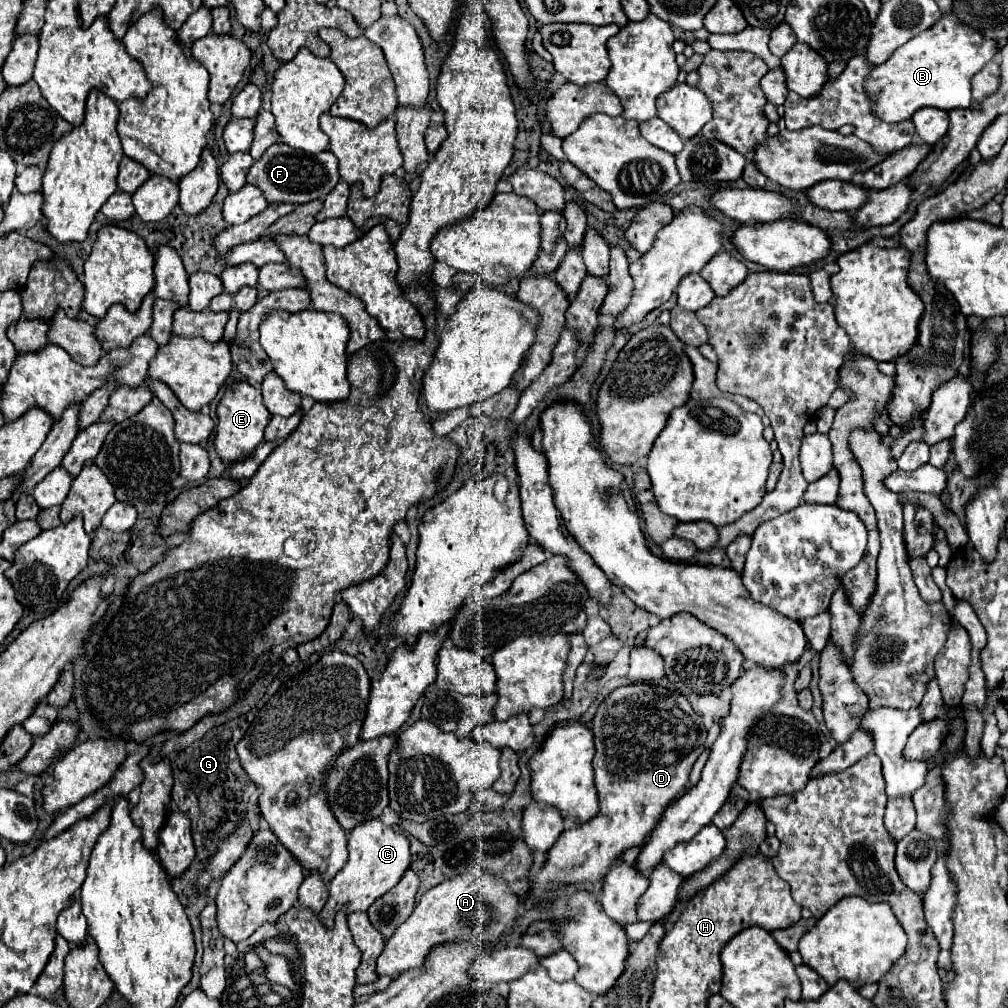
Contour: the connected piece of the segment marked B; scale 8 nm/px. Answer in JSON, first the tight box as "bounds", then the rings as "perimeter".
{"bounds":[866,15,1000,123],"perimeter":[[[942,15],[928,31],[908,41],[892,59],[874,67],[868,77],[866,91],[876,99],[876,115],[888,123],[910,119],[920,107],[938,107],[944,111],[970,107],[972,77],[990,63],[1000,47],[994,39],[986,39],[980,31],[966,23],[958,23],[954,15]]]}

